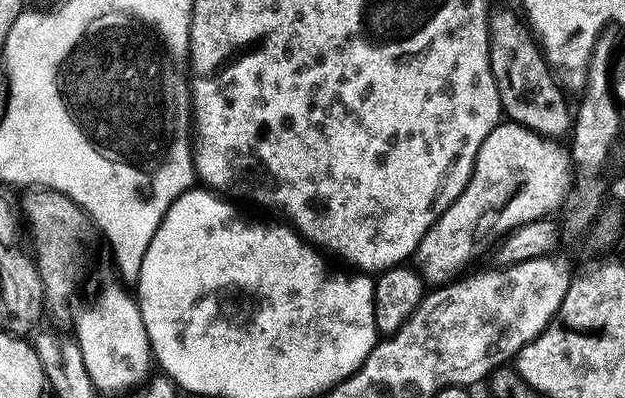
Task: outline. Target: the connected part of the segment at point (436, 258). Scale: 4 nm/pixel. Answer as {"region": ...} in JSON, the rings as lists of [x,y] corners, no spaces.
{"region":[[[501,122],[494,126],[494,130],[490,130],[486,142],[482,142],[478,150],[468,185],[438,217],[436,224],[430,226],[430,230],[426,232],[414,253],[414,267],[429,285],[443,286],[449,283],[457,275],[455,272],[474,259],[483,248],[491,249],[497,241],[513,232],[515,228],[540,222],[543,216],[550,215],[563,200],[565,203],[570,192],[570,152],[567,147],[562,148],[558,144],[561,143],[539,136],[537,132],[521,124]]]}

